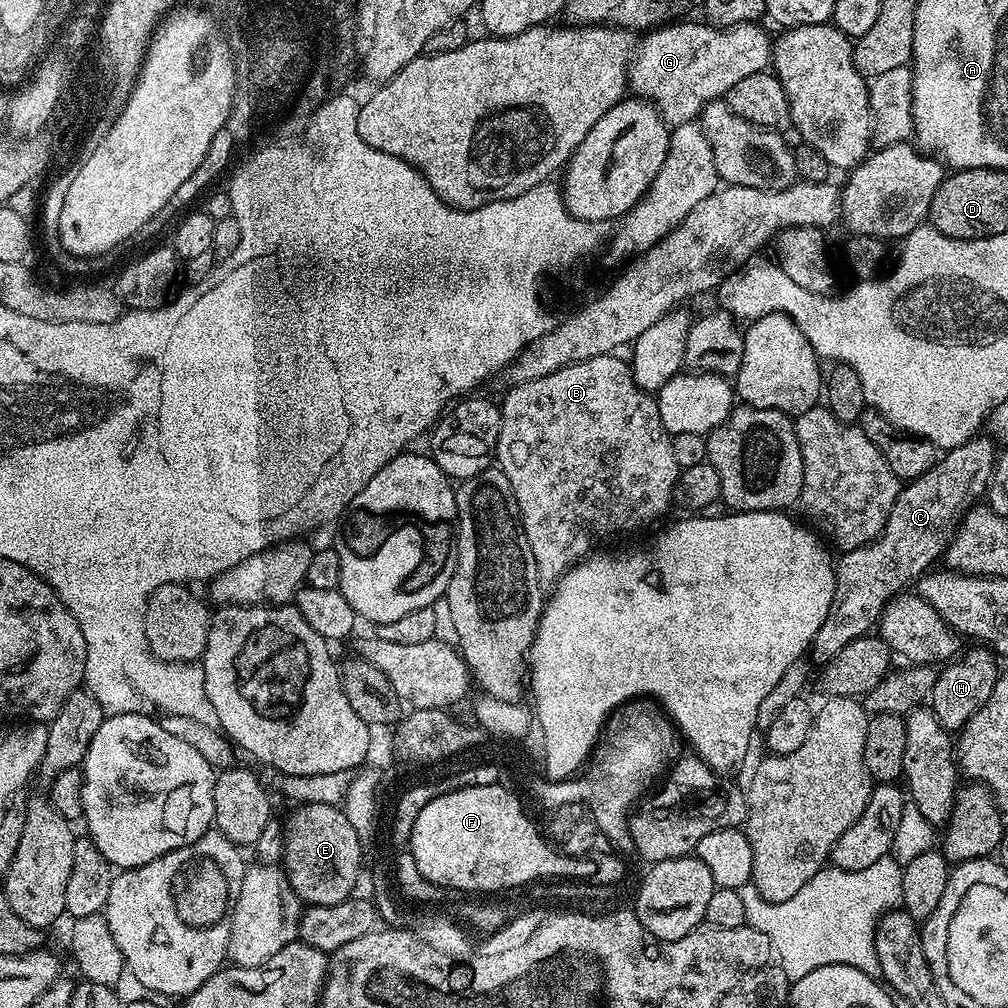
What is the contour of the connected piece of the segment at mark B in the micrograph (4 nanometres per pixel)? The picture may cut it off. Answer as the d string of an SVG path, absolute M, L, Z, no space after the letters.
M611 354L590 358L588 361L576 361L554 370L554 374L511 385L507 389L509 392L504 396L504 404L499 405L500 433L494 453L494 464L502 474L506 474L514 490L514 498L518 498L518 510L522 514L526 542L530 542L530 550L534 553L534 566L538 566L538 578L544 586L555 585L575 564L585 559L593 551L592 543L595 540L600 540L603 536L616 536L619 532L636 532L639 528L654 523L667 508L673 507L672 491L682 471L674 458L673 435L662 426L655 395L644 392L636 385L629 361L619 360L618 357L620 356Z

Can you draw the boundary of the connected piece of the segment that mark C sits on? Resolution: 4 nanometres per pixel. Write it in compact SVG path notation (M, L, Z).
M977 434L962 446L949 448L937 459L936 464L926 474L907 481L901 487L893 510L886 520L885 528L876 540L872 540L858 549L845 551L835 561L836 589L830 602L830 614L826 614L826 622L812 639L810 656L823 666L831 662L850 642L859 636L867 636L879 625L880 615L885 606L905 591L907 584L915 585L920 577L933 567L936 559L943 557L970 509L977 507L985 499L988 485L992 482L992 474L996 470L998 444L987 434Z

